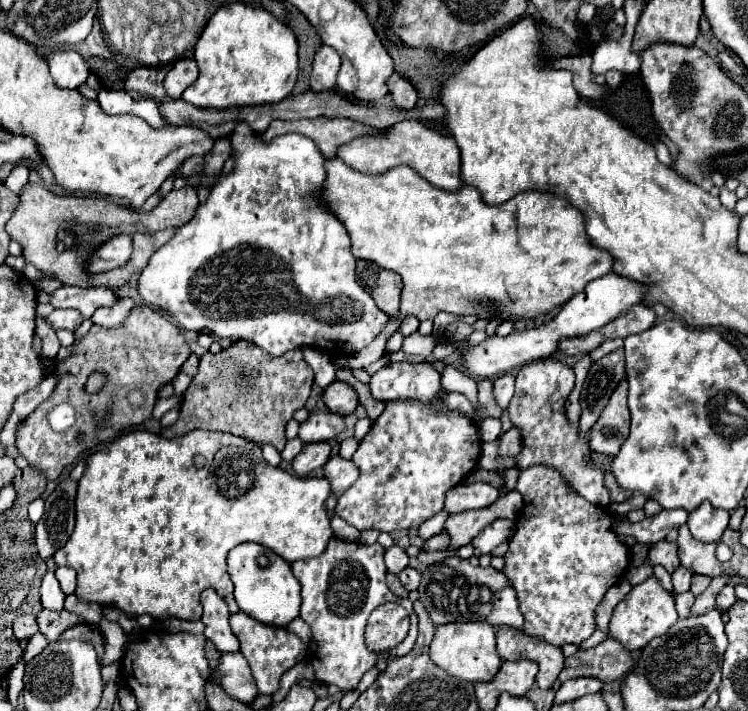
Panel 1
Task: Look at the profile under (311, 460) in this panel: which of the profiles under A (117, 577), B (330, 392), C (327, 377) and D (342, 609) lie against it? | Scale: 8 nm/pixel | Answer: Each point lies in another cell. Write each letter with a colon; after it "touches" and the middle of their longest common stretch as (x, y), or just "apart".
A: touches (300, 476)
B: apart
C: apart
D: apart

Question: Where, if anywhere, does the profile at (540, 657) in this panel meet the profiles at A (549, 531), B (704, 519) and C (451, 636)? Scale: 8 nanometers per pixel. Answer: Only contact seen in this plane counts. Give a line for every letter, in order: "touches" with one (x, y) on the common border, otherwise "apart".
A: touches (541, 639)
B: apart
C: touches (495, 644)

